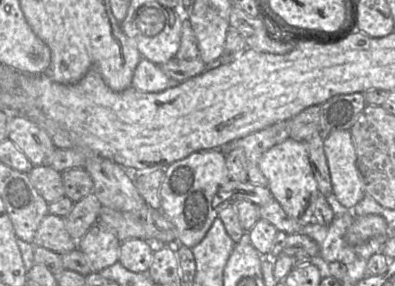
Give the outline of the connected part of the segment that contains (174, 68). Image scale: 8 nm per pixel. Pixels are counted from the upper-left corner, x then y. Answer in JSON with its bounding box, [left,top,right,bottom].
[160,19,208,82]

